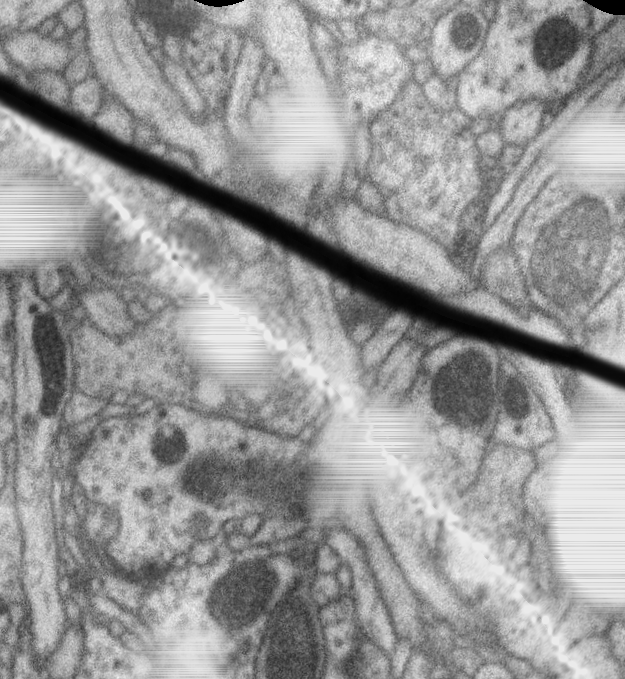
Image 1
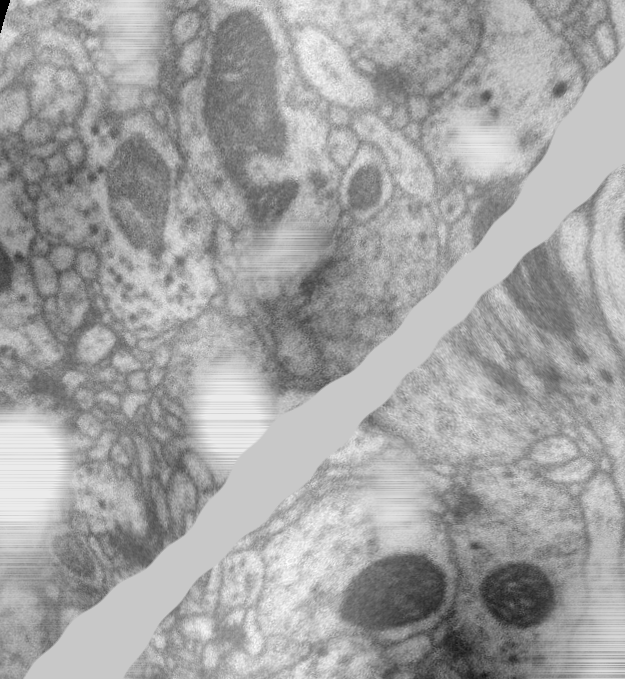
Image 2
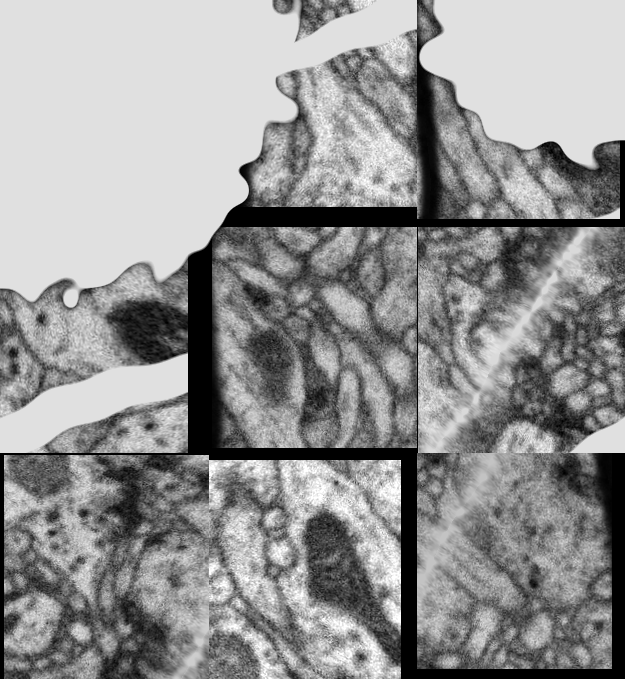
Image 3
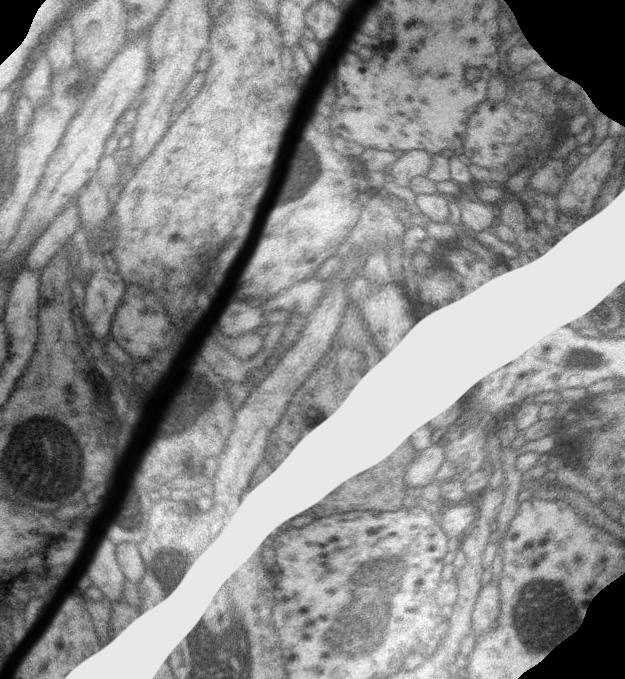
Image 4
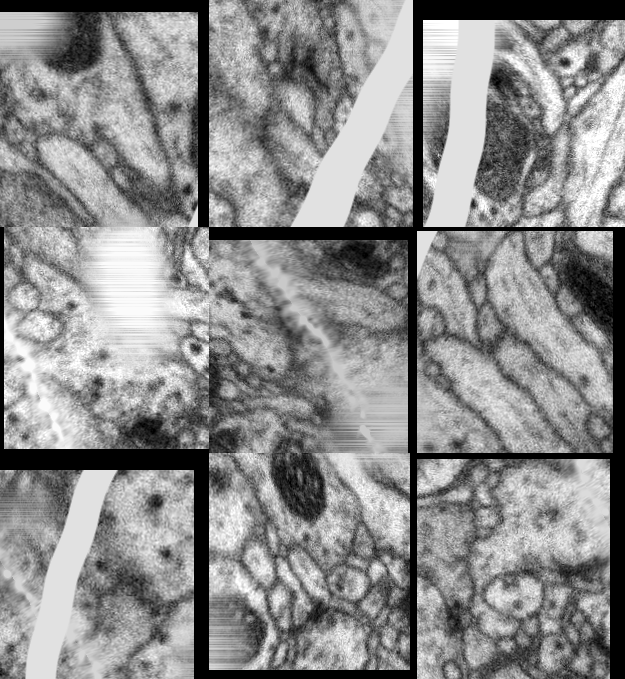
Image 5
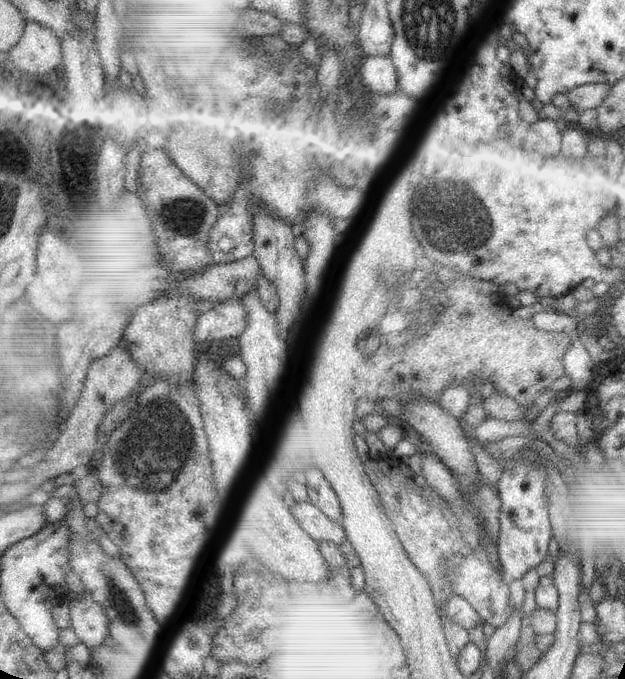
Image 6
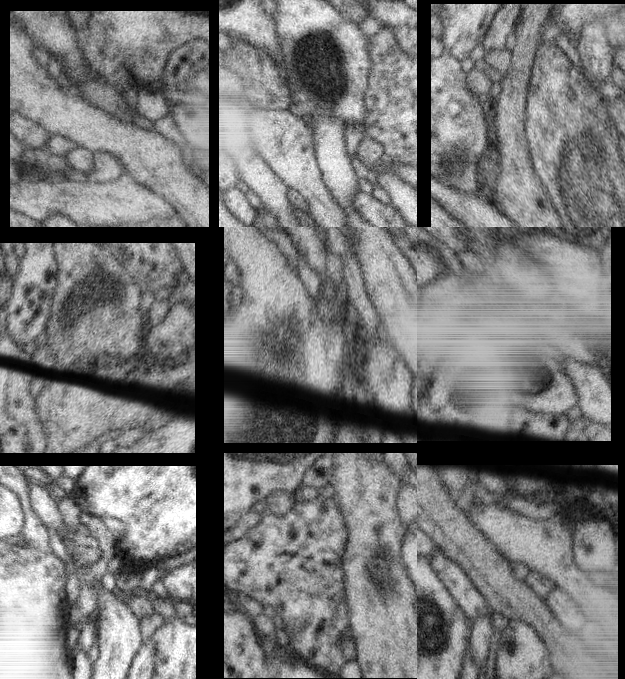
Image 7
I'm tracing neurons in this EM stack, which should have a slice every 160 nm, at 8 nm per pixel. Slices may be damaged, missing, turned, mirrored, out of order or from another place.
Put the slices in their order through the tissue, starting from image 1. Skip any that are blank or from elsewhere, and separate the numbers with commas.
1, 7, 6, 5, 3, 2, 4

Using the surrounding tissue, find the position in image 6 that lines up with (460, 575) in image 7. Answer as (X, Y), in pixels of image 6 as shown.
(371, 51)

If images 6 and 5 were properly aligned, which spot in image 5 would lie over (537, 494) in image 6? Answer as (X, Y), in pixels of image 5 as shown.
(211, 280)

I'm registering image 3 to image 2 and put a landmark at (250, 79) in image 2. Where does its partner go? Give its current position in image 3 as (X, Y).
(343, 566)

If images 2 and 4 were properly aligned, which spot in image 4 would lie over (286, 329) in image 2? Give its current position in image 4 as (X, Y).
(222, 432)

